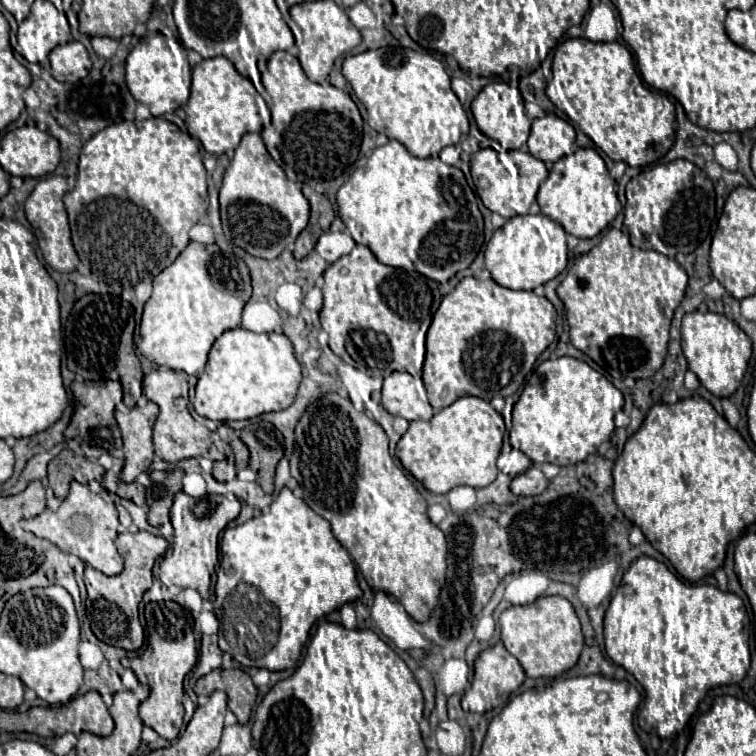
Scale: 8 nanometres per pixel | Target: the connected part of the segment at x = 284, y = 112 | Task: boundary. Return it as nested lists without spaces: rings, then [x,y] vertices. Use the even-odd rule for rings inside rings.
[[[274,52],[268,60],[268,74],[264,74],[264,88],[272,98],[272,124],[262,132],[264,144],[270,152],[270,156],[280,164],[286,172],[286,176],[292,182],[304,182],[304,184],[318,184],[332,180],[336,176],[342,176],[358,158],[360,142],[362,142],[362,116],[350,98],[340,88],[334,86],[322,86],[304,74],[300,62],[290,52]]]

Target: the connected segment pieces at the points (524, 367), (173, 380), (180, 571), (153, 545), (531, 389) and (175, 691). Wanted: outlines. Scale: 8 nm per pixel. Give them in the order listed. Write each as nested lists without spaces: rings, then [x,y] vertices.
[[[472,276],[460,280],[452,294],[442,300],[426,334],[424,386],[432,408],[442,410],[462,396],[478,396],[484,400],[492,400],[494,396],[506,398],[514,394],[530,376],[536,358],[556,338],[554,316],[556,310],[548,302],[548,298],[538,298],[534,292],[516,292],[496,284],[494,280],[478,280]]]
[[[158,368],[156,372],[144,376],[144,396],[158,404],[158,414],[154,424],[154,452],[170,464],[176,464],[186,458],[206,456],[210,460],[224,460],[228,444],[220,440],[216,432],[210,432],[206,426],[198,424],[188,412],[188,382],[180,378],[170,368]]]
[[[184,492],[174,497],[174,506],[170,510],[170,520],[174,526],[174,542],[160,562],[159,579],[166,586],[194,588],[202,598],[210,598],[212,574],[218,564],[218,536],[228,522],[240,514],[240,502],[228,500],[226,496],[202,496],[192,498]]]
[[[138,530],[136,534],[124,532],[116,538],[116,548],[124,558],[124,570],[118,576],[106,576],[92,566],[86,566],[84,582],[88,588],[88,600],[92,604],[90,626],[98,640],[124,648],[128,652],[138,650],[144,644],[144,628],[138,620],[138,604],[144,592],[152,586],[152,566],[158,556],[162,556],[168,548],[168,542],[162,536],[154,536],[150,532]]]
[[[570,356],[546,360],[538,364],[534,374],[524,386],[520,400],[514,404],[512,412],[512,430],[509,430],[509,441],[514,448],[522,450],[534,464],[552,462],[552,464],[576,464],[586,460],[588,454],[594,454],[598,446],[610,440],[614,432],[614,414],[624,406],[622,392],[614,388],[602,374],[590,368],[586,362],[580,362]]]
[[[172,600],[168,602],[148,602],[144,608],[148,646],[142,656],[123,658],[121,664],[132,668],[142,684],[150,686],[150,696],[140,704],[140,718],[146,726],[154,728],[162,738],[174,740],[183,724],[184,676],[192,670],[198,660],[196,640],[190,626],[190,620],[184,608]]]

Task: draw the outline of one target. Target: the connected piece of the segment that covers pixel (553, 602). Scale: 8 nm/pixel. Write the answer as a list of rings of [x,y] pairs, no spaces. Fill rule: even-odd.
[[[540,596],[540,600],[524,606],[510,606],[500,614],[502,642],[510,654],[518,658],[526,676],[554,678],[570,670],[582,652],[584,636],[574,606],[564,596]]]

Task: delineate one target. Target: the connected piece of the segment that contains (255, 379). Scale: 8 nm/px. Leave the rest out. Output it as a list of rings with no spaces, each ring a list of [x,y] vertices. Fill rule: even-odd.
[[[246,328],[226,330],[208,354],[204,372],[196,384],[194,410],[210,420],[246,420],[266,412],[288,408],[300,386],[300,364],[284,334],[256,334]]]

